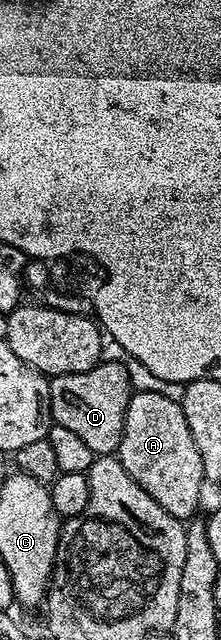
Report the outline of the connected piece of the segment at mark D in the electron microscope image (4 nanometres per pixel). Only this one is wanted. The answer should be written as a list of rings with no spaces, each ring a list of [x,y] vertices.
[[[100,361],[93,369],[81,373],[69,373],[68,375],[56,375],[50,380],[49,401],[51,402],[51,417],[58,426],[70,429],[77,433],[89,449],[93,449],[96,456],[112,455],[119,450],[119,443],[122,440],[123,426],[125,425],[126,410],[129,407],[133,394],[131,387],[131,375],[123,363],[106,363]]]

